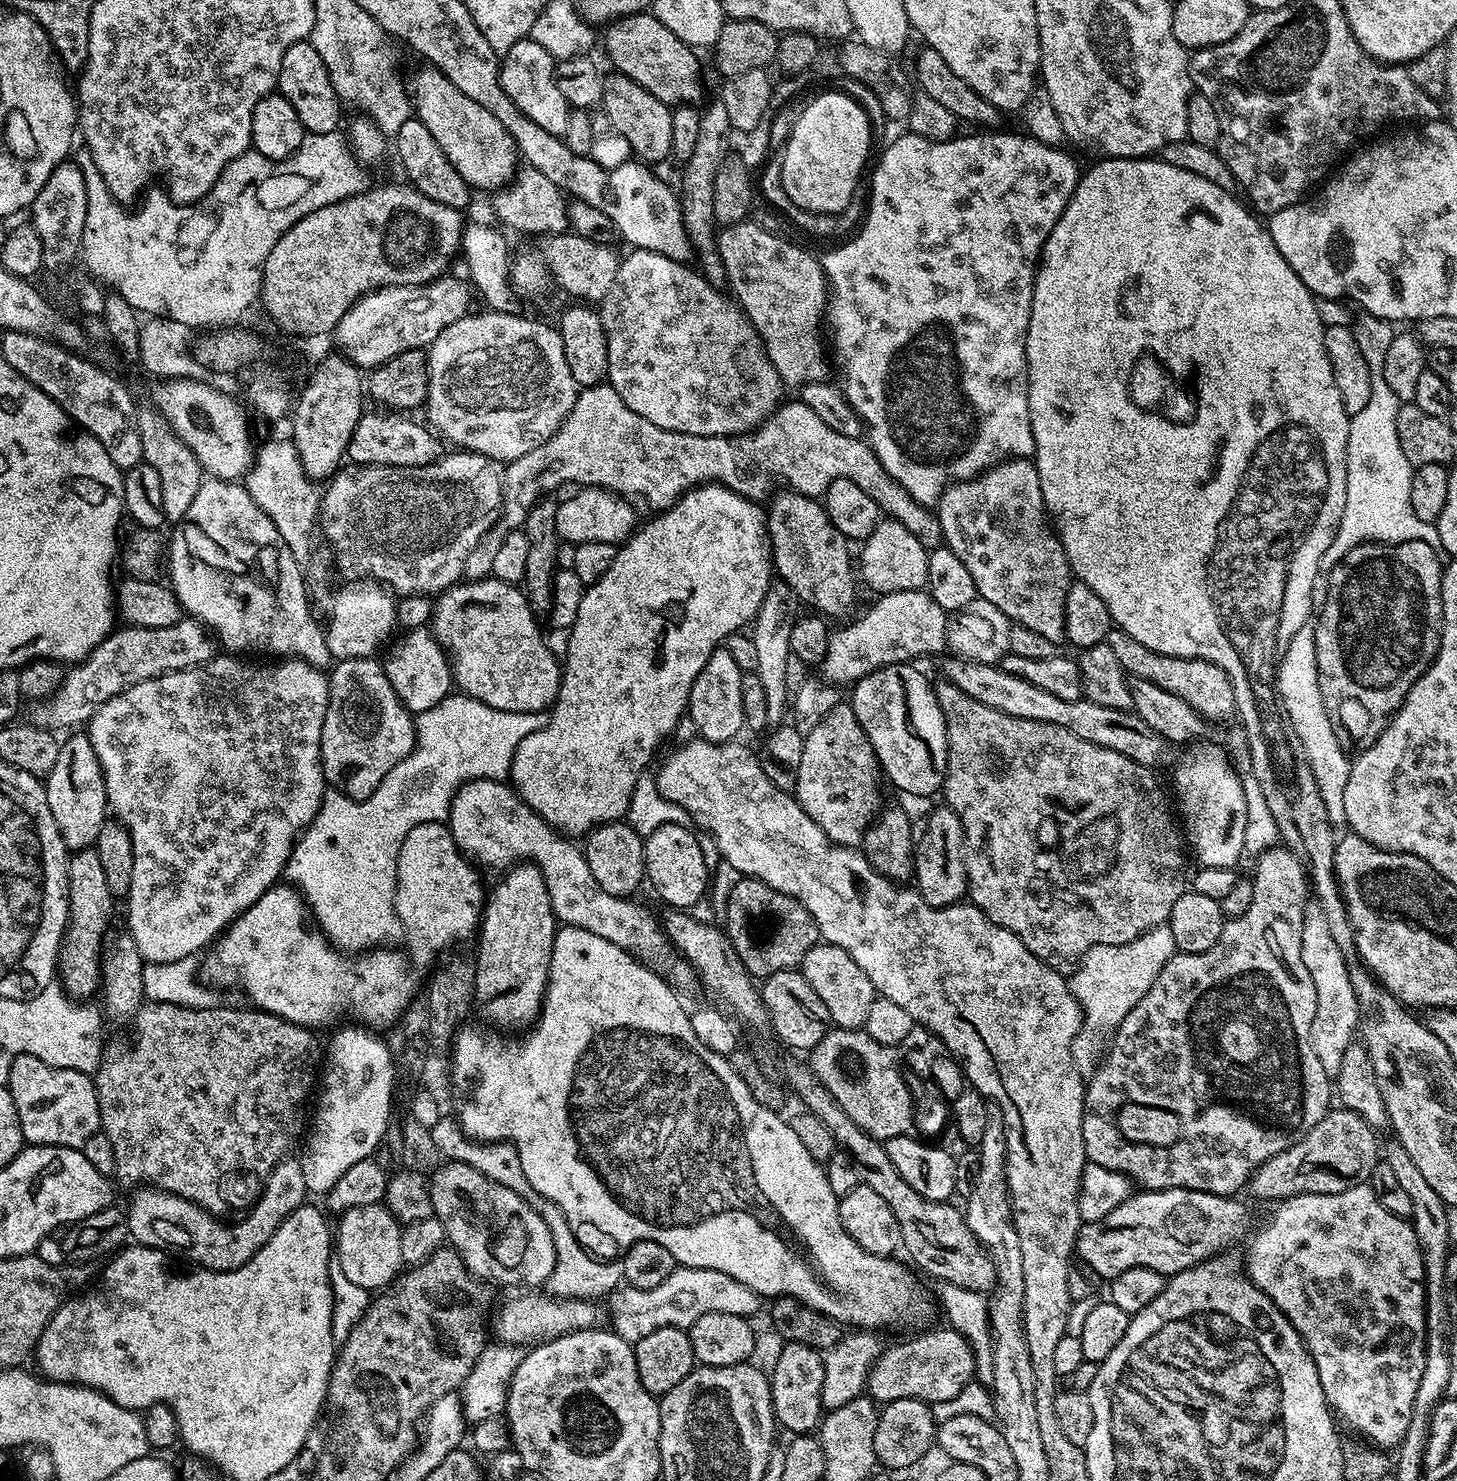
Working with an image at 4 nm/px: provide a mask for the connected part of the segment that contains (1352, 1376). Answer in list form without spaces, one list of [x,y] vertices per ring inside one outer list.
[[[1367,1183],[1355,1184],[1353,1188],[1342,1190],[1338,1194],[1298,1194],[1292,1196],[1289,1200],[1279,1201],[1275,1205],[1276,1213],[1272,1216],[1272,1221],[1257,1234],[1252,1240],[1252,1245],[1248,1248],[1248,1264],[1246,1260],[1246,1275],[1256,1287],[1261,1288],[1269,1298],[1274,1302],[1274,1306],[1278,1306],[1278,1310],[1282,1310],[1284,1317],[1290,1321],[1294,1326],[1294,1330],[1304,1339],[1304,1345],[1307,1346],[1308,1352],[1312,1356],[1314,1366],[1318,1370],[1318,1378],[1322,1382],[1322,1390],[1324,1397],[1328,1400],[1328,1407],[1332,1409],[1333,1413],[1341,1421],[1345,1420],[1352,1428],[1357,1428],[1361,1432],[1359,1435],[1363,1437],[1369,1445],[1375,1446],[1380,1450],[1389,1450],[1388,1448],[1395,1449],[1400,1441],[1406,1434],[1407,1427],[1410,1423],[1411,1407],[1414,1404],[1414,1396],[1417,1393],[1418,1382],[1421,1381],[1423,1366],[1426,1365],[1426,1350],[1427,1350],[1427,1322],[1425,1320],[1425,1277],[1424,1277],[1424,1262],[1423,1255],[1420,1253],[1418,1238],[1415,1237],[1415,1230],[1412,1228],[1411,1223],[1403,1216],[1395,1216],[1390,1214],[1390,1210],[1386,1210],[1386,1206],[1382,1206],[1382,1202],[1376,1197],[1375,1190],[1372,1189]]]

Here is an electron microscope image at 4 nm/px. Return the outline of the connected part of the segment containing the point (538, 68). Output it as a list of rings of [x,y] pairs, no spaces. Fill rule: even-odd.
[[[525,38],[514,42],[514,46],[503,53],[500,61],[500,85],[502,90],[506,90],[510,102],[514,102],[514,106],[522,114],[526,114],[530,122],[536,122],[538,126],[542,126],[542,130],[548,130],[550,134],[562,138],[566,134],[566,118],[570,107],[558,90],[557,67],[557,61],[546,49],[532,39]]]

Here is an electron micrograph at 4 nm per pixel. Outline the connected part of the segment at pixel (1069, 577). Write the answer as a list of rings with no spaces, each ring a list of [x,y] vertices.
[[[1031,459],[1003,460],[972,480],[949,484],[938,501],[938,519],[943,543],[954,550],[966,570],[970,570],[979,599],[994,602],[1013,624],[1030,626],[1030,630],[1050,638],[1057,646],[1067,641],[1066,594],[1074,577],[1066,550],[1044,506],[1038,470]]]

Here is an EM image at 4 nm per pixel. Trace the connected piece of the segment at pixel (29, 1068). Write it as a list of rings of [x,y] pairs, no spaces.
[[[30,1054],[14,1058],[8,1071],[7,1088],[18,1106],[22,1134],[28,1144],[57,1144],[81,1149],[91,1135],[101,1131],[96,1081],[87,1072],[51,1068]]]

